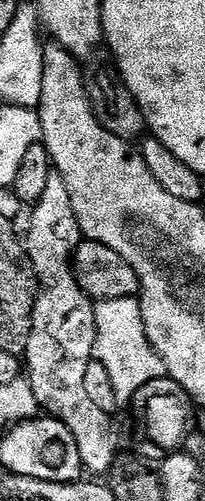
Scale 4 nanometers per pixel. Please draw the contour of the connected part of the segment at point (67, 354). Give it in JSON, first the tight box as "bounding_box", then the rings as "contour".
{"bounding_box":[23,175,119,478],"contour":[[[49,175],[43,198],[32,205],[31,212],[33,217],[29,220],[29,233],[26,236],[24,233],[23,247],[33,264],[39,287],[31,338],[23,354],[23,364],[38,405],[53,419],[63,422],[71,434],[75,434],[82,469],[86,473],[94,472],[97,475],[94,477],[101,478],[116,462],[119,449],[117,436],[113,433],[114,417],[99,410],[83,387],[87,366],[94,359],[96,310],[94,301],[90,300],[73,275],[71,257],[83,237],[75,210],[71,210],[71,194],[67,194],[67,186],[61,176]]]}

